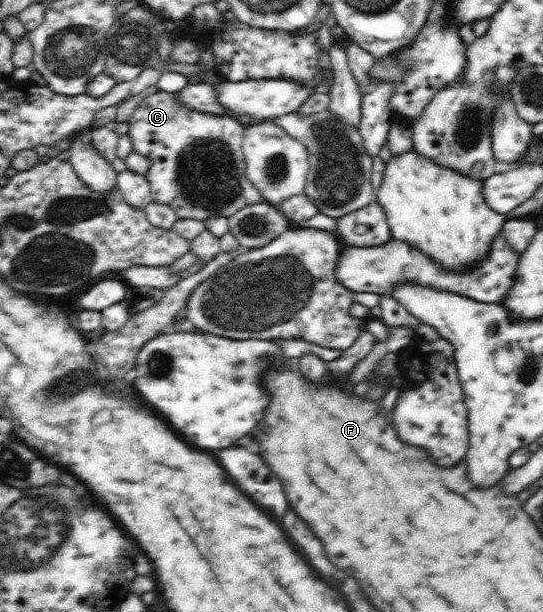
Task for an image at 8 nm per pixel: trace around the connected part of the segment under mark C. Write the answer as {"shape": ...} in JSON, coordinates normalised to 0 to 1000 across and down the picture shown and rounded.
{"shape":[[[291,147],[267,158],[236,196],[236,221],[243,227],[245,248],[278,260],[278,273],[267,283],[278,307],[282,330],[309,335],[330,356],[383,359],[387,355],[420,356],[451,337],[481,330],[481,314],[462,301],[451,284],[451,263],[444,247],[453,204],[425,190],[405,190],[344,176],[326,163],[330,150]]]}

